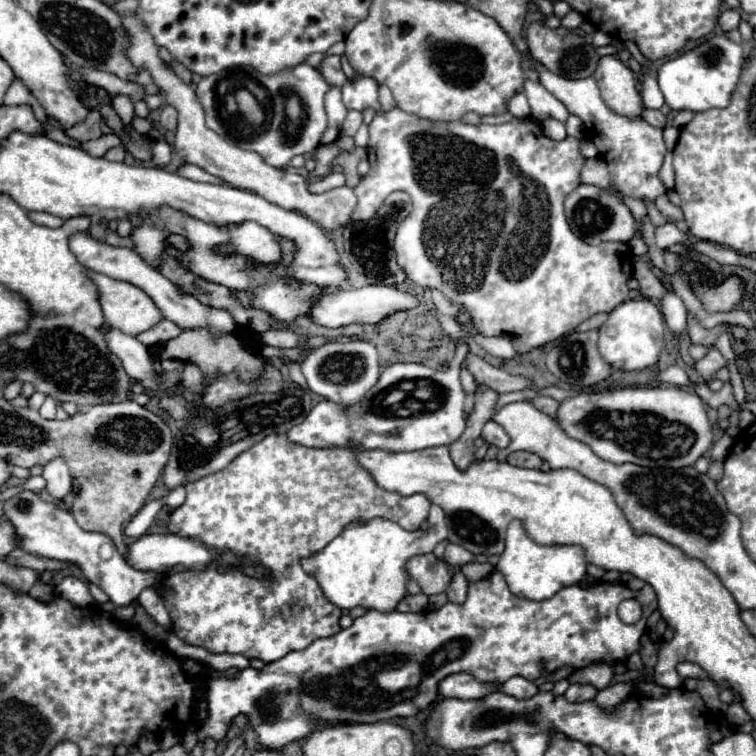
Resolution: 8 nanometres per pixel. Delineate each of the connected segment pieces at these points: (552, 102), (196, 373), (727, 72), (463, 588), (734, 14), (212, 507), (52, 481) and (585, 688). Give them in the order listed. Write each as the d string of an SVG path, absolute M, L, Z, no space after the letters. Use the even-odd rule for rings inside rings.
M524 79L524 93L528 97L528 103L532 107L532 117L534 119L558 119L558 121L566 121L568 119L568 109L564 107L564 103L560 103L552 93L548 93L538 81L532 79Z
M188 363L182 371L182 381L180 381L180 387L184 391L190 391L190 393L196 393L200 391L200 379L202 379L202 371L194 365L194 363Z
M710 35L694 49L664 61L656 71L656 81L670 109L690 109L696 113L728 105L728 95L732 95L732 87L736 87L736 79L740 77L742 65L744 53L738 43L730 41L724 35Z
M462 571L454 573L446 593L448 593L448 601L454 601L454 603L462 603L466 599L466 591L468 591L468 579L462 575Z
M726 9L720 13L718 17L718 23L722 27L722 31L730 31L730 29L736 29L738 23L740 23L740 13L736 9Z
M284 435L264 437L252 449L238 455L226 469L188 483L186 491L184 505L170 515L170 533L206 541L208 547L232 547L232 551L240 551L240 555L252 555L252 559L260 559L264 567L272 567L272 579L260 583L260 579L244 579L244 575L236 575L236 571L228 571L228 575L220 575L218 571L168 575L168 579L172 579L172 595L164 601L174 621L174 633L182 641L206 647L214 653L240 653L266 663L278 661L290 651L300 651L312 641L340 631L340 609L324 597L320 587L316 587L316 579L304 573L300 555L312 555L312 551L326 547L340 535L344 523L352 519L384 517L400 523L404 529L418 529L430 509L430 501L422 493L402 495L400 503L398 493L376 485L372 475L356 461L352 449L334 447L328 451L308 451L308 447L288 447Z
M54 457L44 465L44 479L48 481L46 489L56 497L62 499L72 489L72 477L68 471L68 465L62 457Z
M572 683L568 687L568 691L564 693L564 697L572 703L578 703L578 701L588 701L588 699L594 699L598 693L598 689L590 683Z

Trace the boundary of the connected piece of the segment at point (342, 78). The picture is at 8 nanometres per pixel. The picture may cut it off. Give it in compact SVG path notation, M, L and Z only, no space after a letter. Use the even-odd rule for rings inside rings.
M324 55L318 71L326 79L326 83L330 83L330 85L342 87L348 81L346 75L342 73L342 69L340 69L340 57L338 55Z

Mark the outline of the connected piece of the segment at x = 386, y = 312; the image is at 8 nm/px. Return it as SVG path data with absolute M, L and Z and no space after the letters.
M368 285L362 289L348 289L348 291L324 291L308 309L308 317L324 327L344 327L352 323L380 323L386 317L398 313L398 311L408 311L414 309L420 303L420 297L400 289L400 287L384 287L384 285Z

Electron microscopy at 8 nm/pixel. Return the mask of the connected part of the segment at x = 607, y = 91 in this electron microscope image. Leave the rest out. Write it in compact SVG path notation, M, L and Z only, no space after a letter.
M600 57L594 79L598 81L602 99L608 107L620 111L620 115L640 115L644 105L636 89L636 79L630 67L618 57Z

